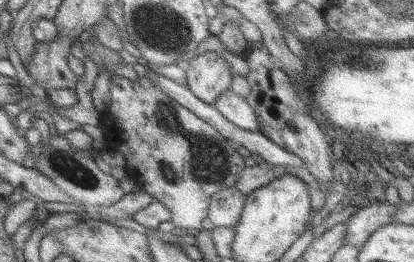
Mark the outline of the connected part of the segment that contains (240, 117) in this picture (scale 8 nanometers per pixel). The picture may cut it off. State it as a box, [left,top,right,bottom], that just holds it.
[212,88,259,131]

